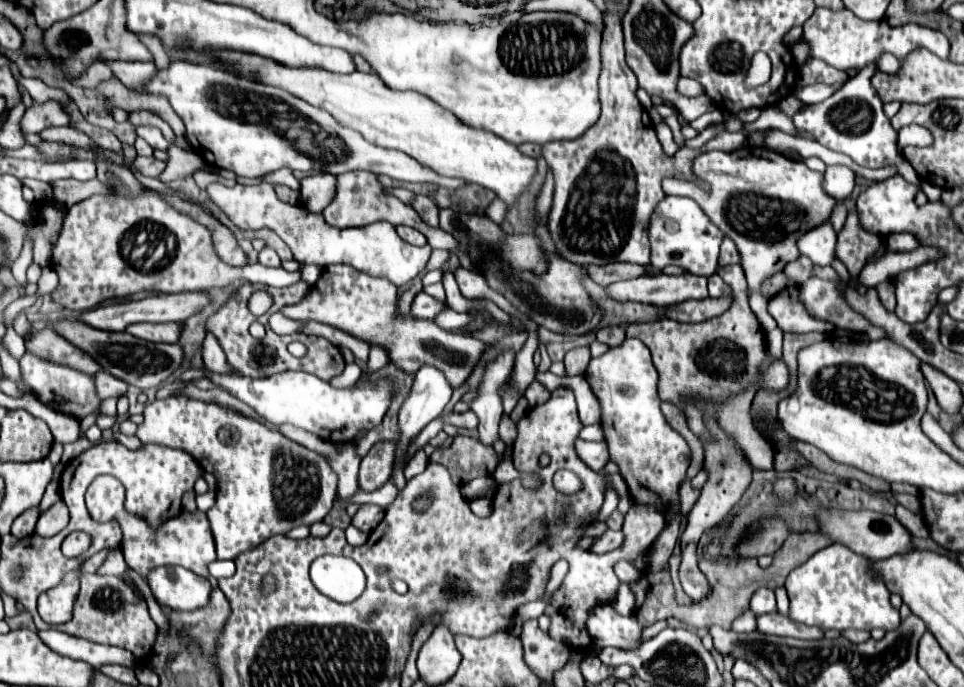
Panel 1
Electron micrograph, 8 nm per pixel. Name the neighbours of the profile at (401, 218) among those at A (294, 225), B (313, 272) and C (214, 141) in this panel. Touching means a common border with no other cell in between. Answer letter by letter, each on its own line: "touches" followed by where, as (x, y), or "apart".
A: touches (354, 226)
B: apart
C: touches (358, 169)

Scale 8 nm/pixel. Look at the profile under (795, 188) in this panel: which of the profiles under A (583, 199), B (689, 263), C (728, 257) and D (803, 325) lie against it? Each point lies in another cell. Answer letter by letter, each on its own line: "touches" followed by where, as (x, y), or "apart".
A: touches (707, 152)
B: touches (701, 208)
C: touches (735, 246)
D: touches (771, 314)

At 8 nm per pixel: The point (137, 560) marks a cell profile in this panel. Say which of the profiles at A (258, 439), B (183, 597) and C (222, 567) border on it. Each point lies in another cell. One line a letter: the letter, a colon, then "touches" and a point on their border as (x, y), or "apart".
A: touches (212, 535)
B: touches (176, 565)
C: touches (208, 566)

